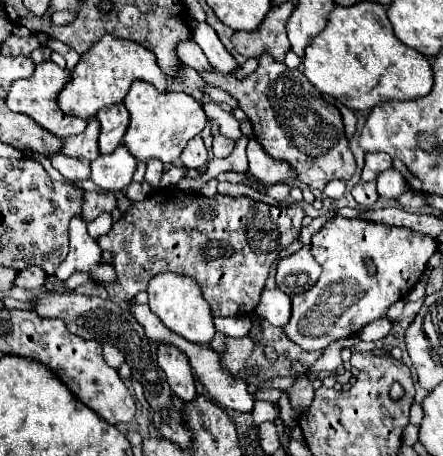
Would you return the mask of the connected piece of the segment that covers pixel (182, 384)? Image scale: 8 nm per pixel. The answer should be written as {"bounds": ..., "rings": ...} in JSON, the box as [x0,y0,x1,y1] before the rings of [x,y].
{"bounds":[158,345,196,403],"rings":[[[158,345],[158,365],[166,373],[170,389],[182,401],[188,403],[196,397],[192,367],[180,349],[174,349],[174,345]]]}

